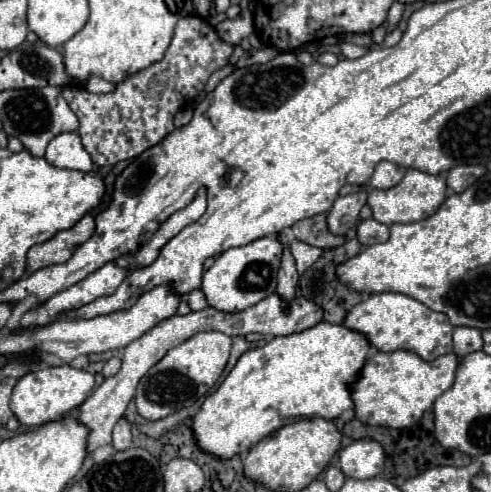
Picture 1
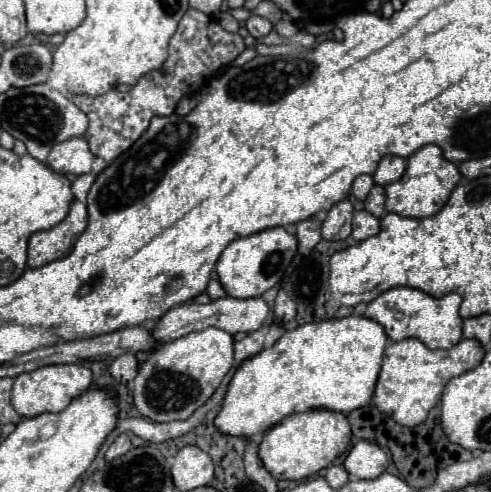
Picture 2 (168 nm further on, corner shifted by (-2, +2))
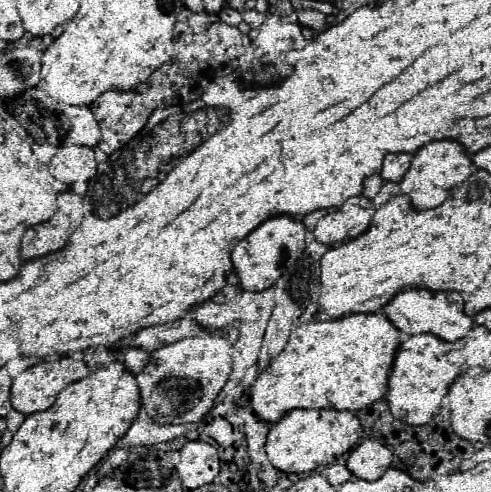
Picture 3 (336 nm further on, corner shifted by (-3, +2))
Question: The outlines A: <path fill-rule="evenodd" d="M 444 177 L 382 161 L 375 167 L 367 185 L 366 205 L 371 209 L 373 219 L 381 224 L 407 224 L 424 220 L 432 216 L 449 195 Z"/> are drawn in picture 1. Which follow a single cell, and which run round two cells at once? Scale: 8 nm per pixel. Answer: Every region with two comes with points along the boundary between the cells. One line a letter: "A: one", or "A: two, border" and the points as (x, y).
A: two, border (407, 169), (401, 180), (395, 185), (386, 189), (369, 189)

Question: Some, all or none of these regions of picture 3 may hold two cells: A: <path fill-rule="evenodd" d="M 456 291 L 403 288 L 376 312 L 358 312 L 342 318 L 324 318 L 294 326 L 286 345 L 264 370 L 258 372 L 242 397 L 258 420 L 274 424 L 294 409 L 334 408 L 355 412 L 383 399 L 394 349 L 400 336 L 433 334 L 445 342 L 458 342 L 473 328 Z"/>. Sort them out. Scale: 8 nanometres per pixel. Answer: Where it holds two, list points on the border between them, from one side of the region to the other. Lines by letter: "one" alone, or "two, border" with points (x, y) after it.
A: two, border (380, 309), (390, 322), (400, 335)

